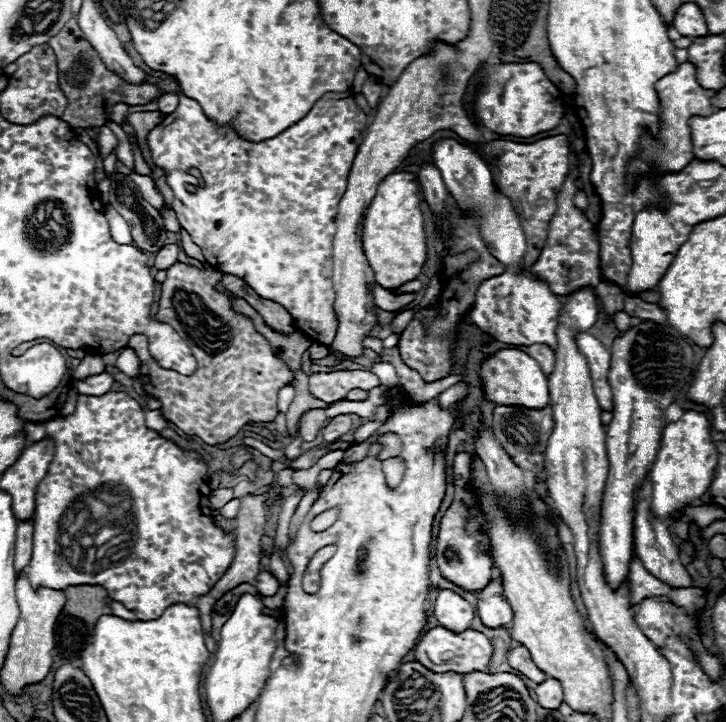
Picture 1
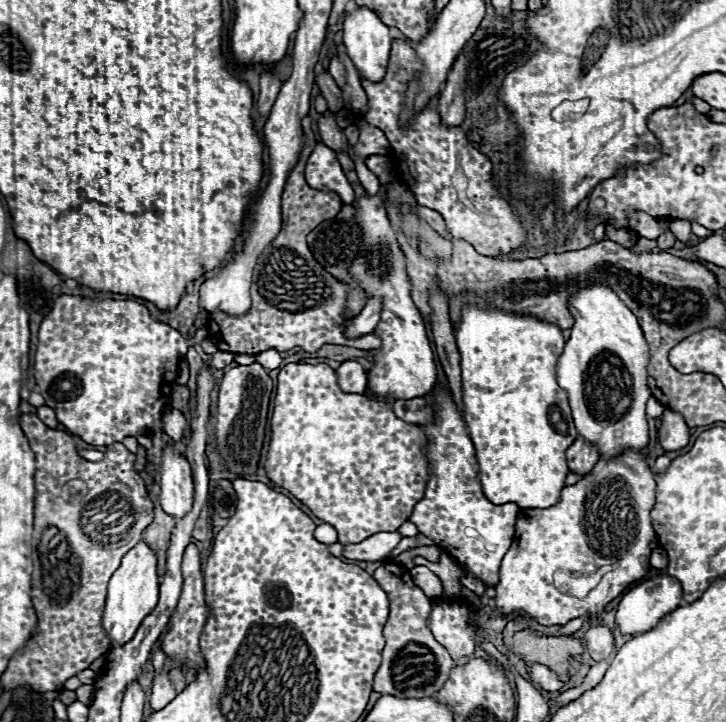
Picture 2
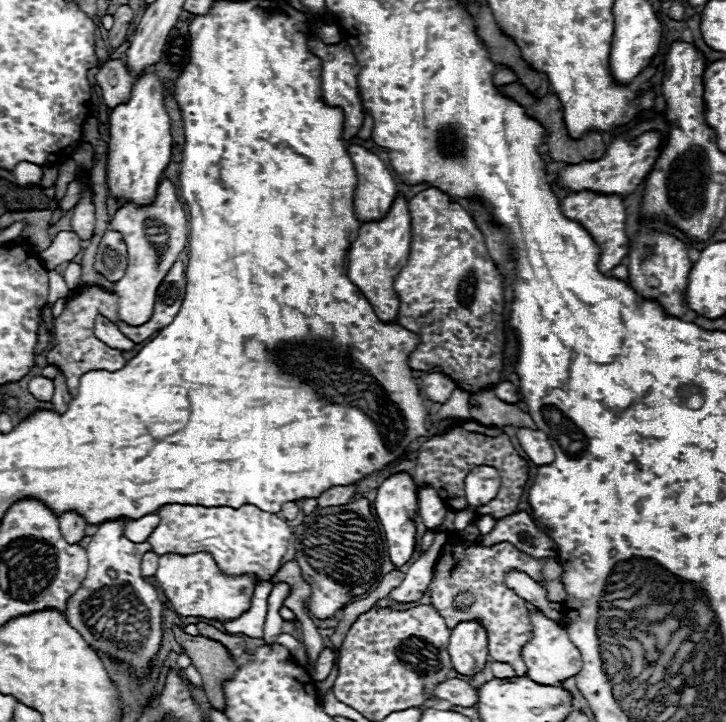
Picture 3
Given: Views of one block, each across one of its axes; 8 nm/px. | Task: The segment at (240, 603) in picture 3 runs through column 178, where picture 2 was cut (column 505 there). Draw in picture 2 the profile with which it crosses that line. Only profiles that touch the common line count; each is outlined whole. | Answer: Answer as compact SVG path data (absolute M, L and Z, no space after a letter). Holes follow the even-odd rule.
M624 452L612 460L600 458L600 462L592 468L590 474L580 478L574 486L566 486L560 492L558 504L550 508L524 508L518 514L516 522L516 540L512 548L506 552L500 566L500 582L496 586L496 606L502 614L516 614L516 610L526 612L532 620L544 626L564 626L570 620L592 612L600 614L608 602L620 596L632 582L646 576L650 570L650 554L652 554L652 518L650 512L654 508L654 488L656 482L646 464L646 456L638 452ZM604 564L620 564L618 570L604 574L594 590L582 600L568 596L568 600L558 600L558 590L554 586L554 574L558 570L576 572L576 574L594 574Z

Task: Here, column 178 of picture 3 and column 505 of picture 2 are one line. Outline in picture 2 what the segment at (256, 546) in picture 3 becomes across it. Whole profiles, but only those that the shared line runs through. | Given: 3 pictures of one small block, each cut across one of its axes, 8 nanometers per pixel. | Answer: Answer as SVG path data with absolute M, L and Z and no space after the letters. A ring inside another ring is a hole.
M436 384L432 390L432 406L434 406L434 420L424 426L428 444L424 446L424 454L428 464L434 470L430 472L430 480L426 486L426 494L422 502L414 506L410 522L416 524L418 532L430 538L440 548L454 548L446 550L462 570L470 572L474 578L482 580L486 586L496 586L500 576L500 562L508 552L514 540L514 524L518 516L516 504L492 504L480 488L478 482L478 464L476 464L476 450L466 430L466 422L462 420L450 388L446 384ZM472 528L478 534L466 534Z

